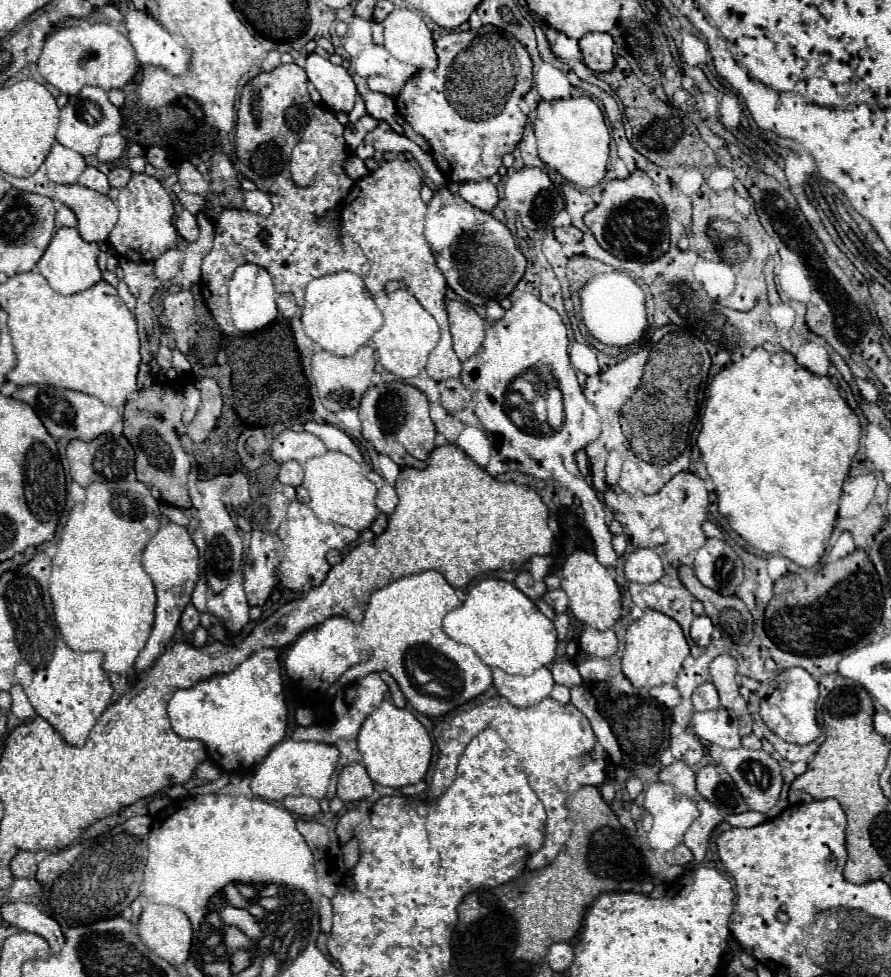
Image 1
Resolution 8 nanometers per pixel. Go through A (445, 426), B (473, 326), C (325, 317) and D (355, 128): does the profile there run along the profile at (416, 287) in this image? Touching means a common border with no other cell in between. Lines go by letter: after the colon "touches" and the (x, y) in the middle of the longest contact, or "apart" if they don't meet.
A: apart
B: touches (450, 333)
C: touches (376, 306)
D: apart

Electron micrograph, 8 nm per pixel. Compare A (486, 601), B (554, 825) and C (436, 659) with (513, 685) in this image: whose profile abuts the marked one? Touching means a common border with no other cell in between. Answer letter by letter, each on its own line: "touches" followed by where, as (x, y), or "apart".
A: touches (518, 675)
B: touches (518, 706)
C: touches (491, 675)

